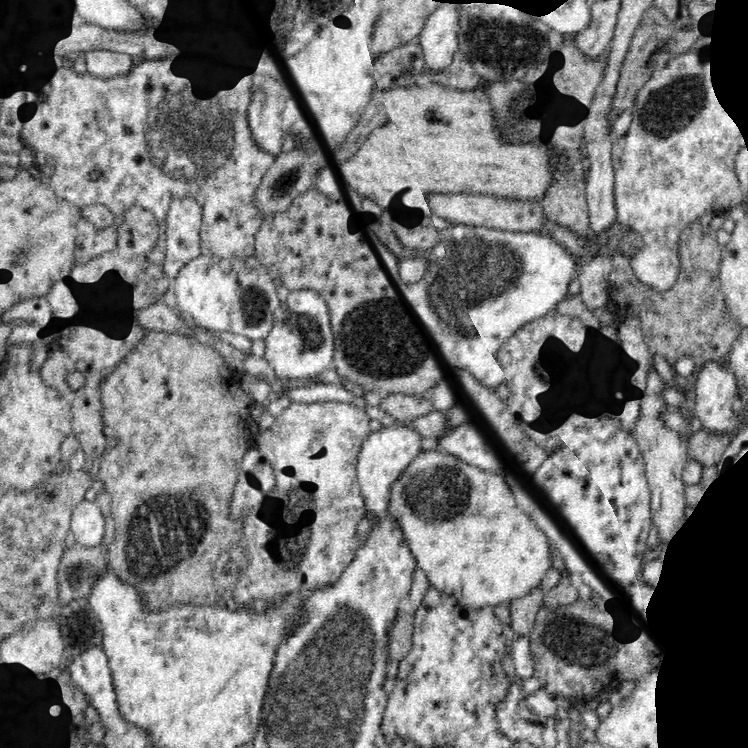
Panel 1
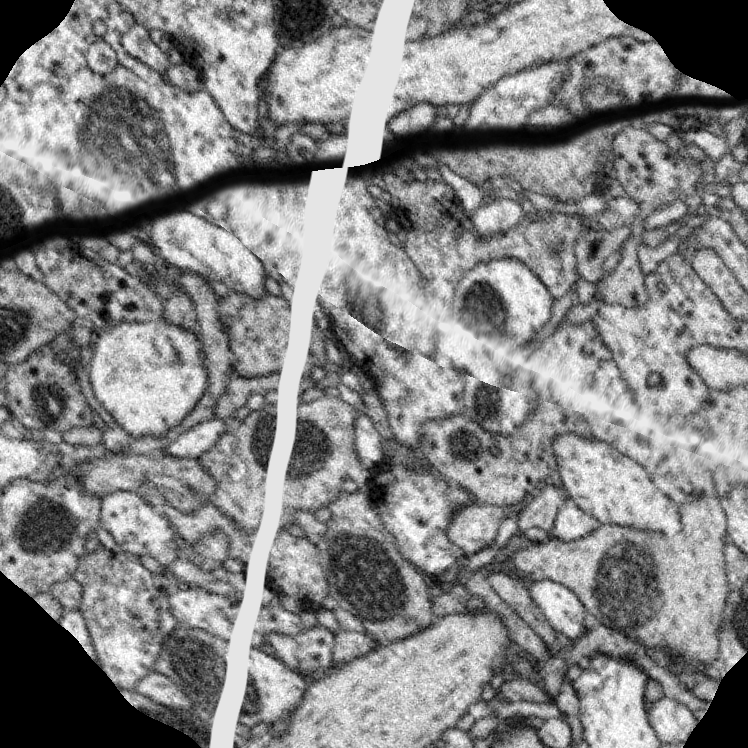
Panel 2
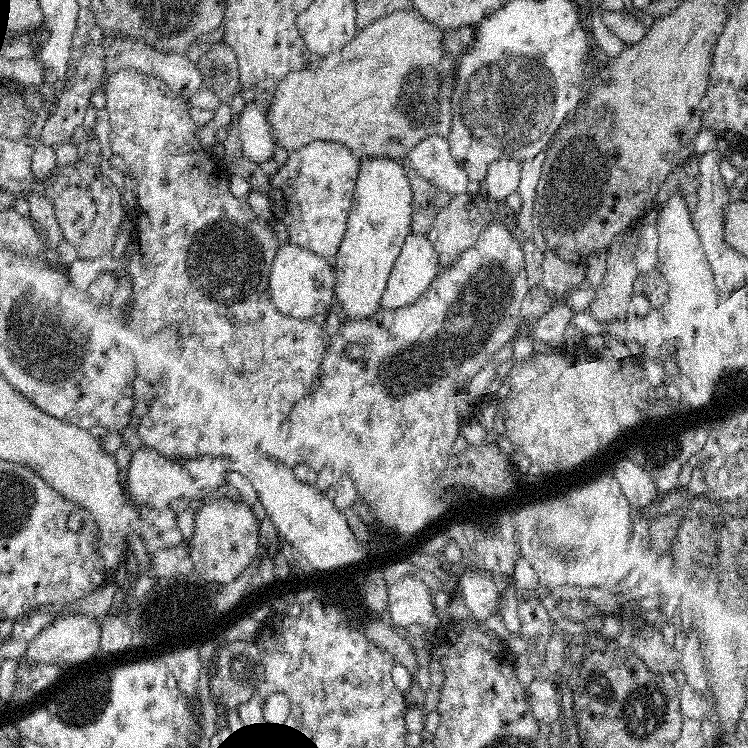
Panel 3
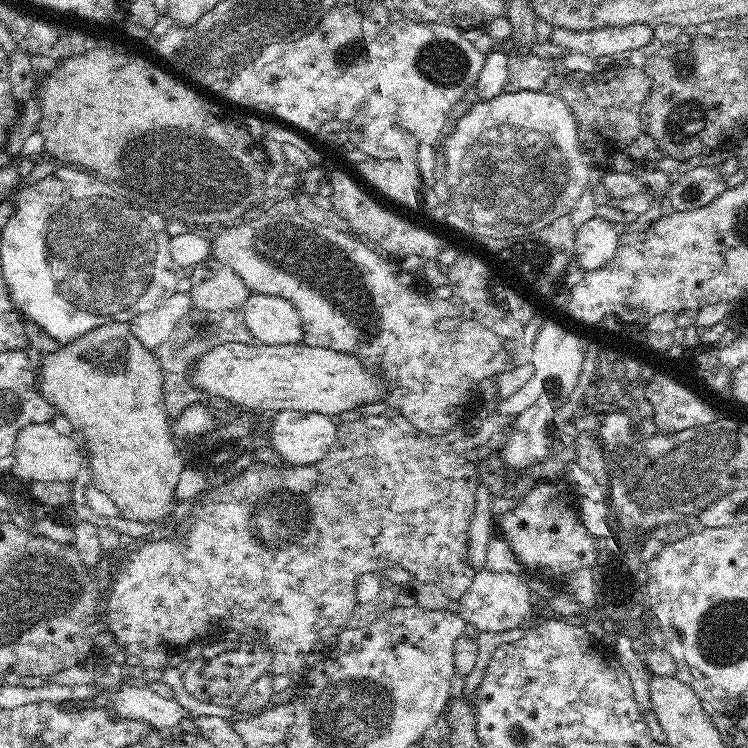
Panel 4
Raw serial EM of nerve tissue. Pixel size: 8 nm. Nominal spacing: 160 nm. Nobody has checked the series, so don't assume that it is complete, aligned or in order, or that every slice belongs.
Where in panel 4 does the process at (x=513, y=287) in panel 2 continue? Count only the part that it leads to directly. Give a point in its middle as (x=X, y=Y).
(x=301, y=437)

